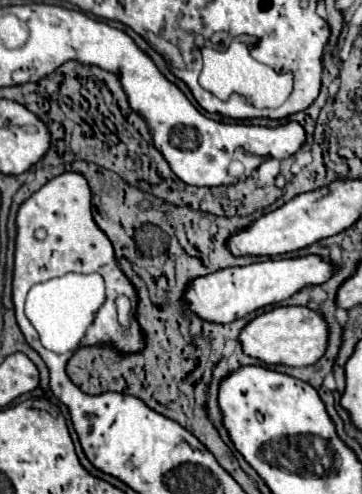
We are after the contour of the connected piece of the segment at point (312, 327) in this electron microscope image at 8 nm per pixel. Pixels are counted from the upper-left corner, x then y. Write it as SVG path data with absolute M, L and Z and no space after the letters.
M275 307L259 317L255 317L241 333L241 345L243 351L255 359L261 359L269 365L291 365L291 367L305 367L305 365L313 365L317 363L329 345L329 325L325 321L325 317L321 313L317 313L315 309L309 307Z

